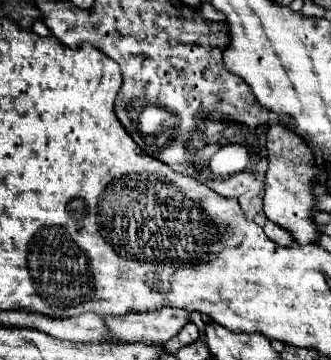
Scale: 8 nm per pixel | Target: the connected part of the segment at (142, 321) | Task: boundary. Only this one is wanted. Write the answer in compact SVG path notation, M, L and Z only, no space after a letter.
M158 308L146 312L128 312L124 316L104 316L106 330L116 340L150 340L152 344L166 344L188 320L188 312L180 308Z

